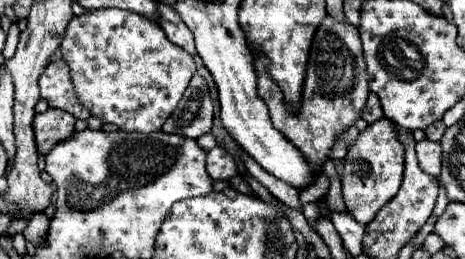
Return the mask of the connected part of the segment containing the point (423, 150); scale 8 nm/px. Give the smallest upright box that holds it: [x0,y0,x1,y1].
[416,139,442,175]

